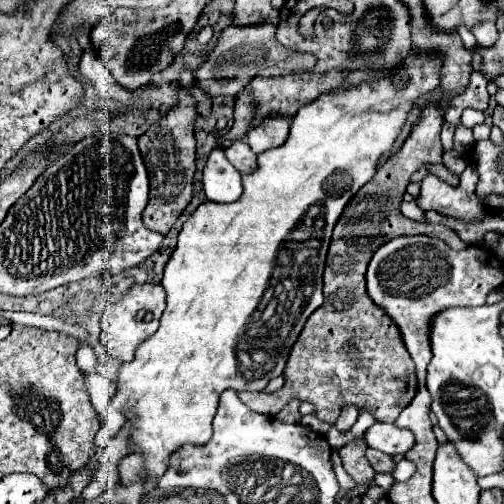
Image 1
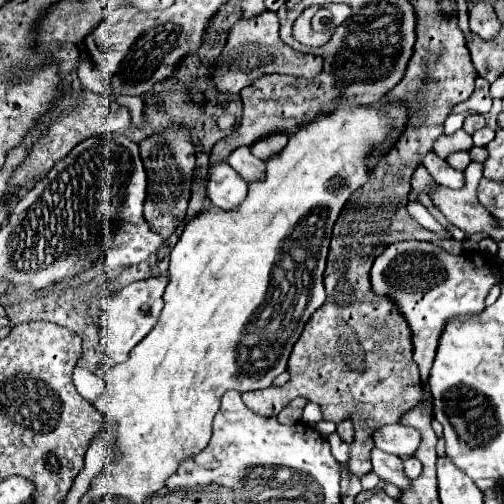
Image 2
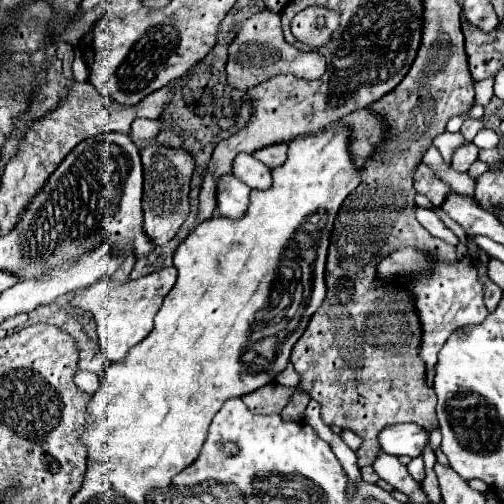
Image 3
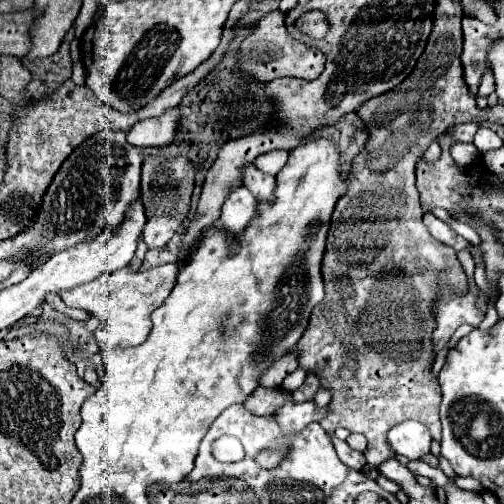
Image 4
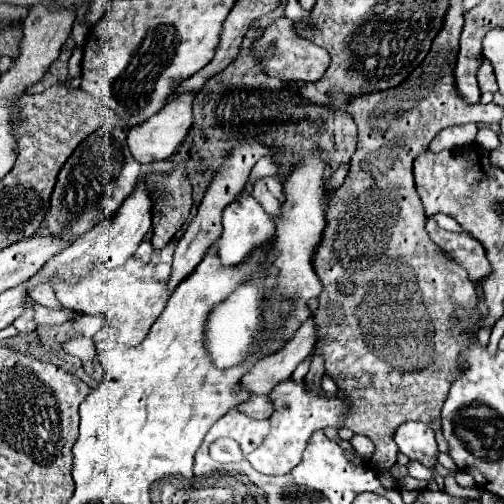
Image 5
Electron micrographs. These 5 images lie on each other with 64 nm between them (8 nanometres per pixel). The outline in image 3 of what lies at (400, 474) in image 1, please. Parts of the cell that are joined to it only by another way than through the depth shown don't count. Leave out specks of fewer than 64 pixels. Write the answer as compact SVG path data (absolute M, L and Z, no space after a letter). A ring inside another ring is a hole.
M418 456L412 459L411 462L407 465L407 470L417 482L422 482L425 478L424 463L422 457Z

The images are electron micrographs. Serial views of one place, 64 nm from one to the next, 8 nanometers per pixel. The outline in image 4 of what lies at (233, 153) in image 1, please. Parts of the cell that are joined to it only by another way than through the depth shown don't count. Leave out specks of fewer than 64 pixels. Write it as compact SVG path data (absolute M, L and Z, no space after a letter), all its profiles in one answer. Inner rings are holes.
M248 164L244 168L244 186L254 194L254 198L272 202L274 200L274 188L276 188L274 184L276 184L276 178L260 172L254 164Z

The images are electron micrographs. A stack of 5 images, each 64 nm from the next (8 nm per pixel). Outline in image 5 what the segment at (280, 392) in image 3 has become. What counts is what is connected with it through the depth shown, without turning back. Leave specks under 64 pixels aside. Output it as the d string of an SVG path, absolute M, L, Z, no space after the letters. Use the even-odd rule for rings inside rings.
M250 396L246 402L238 404L236 408L238 408L238 412L244 412L246 416L256 418L256 420L270 418L270 414L272 414L272 402L268 400L268 396Z

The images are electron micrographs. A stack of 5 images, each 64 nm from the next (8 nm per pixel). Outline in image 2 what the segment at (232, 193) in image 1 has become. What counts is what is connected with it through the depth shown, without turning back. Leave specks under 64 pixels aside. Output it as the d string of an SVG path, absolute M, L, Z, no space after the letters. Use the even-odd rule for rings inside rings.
M216 164L208 178L208 198L216 208L238 208L248 194L248 184L230 168L230 164Z

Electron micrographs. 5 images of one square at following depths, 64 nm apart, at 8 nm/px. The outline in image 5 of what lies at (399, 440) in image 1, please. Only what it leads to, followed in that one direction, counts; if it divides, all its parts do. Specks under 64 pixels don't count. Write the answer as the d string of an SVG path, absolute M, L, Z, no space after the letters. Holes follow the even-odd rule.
M406 422L396 430L396 444L402 454L410 460L416 460L430 468L441 491L444 491L444 479L436 472L438 446L432 428L424 422Z

